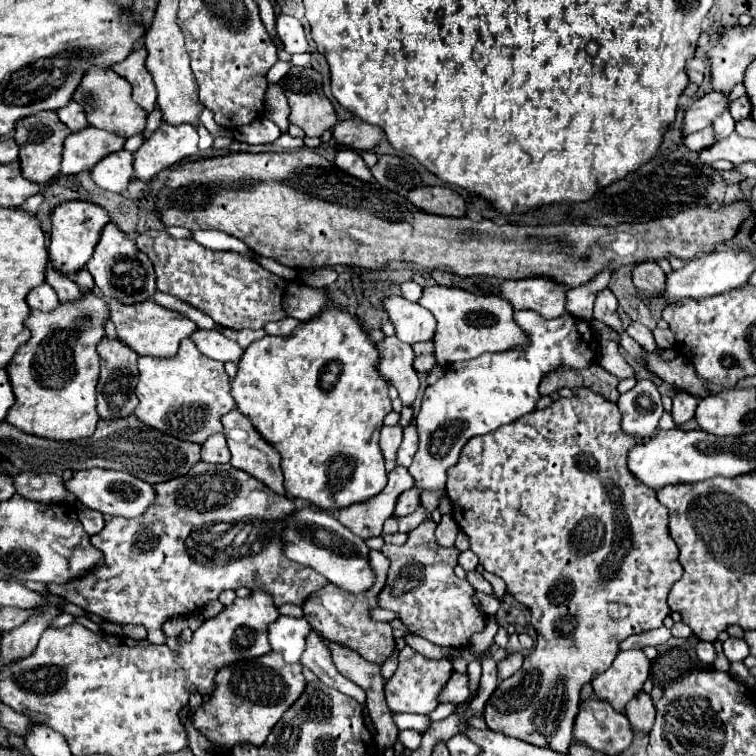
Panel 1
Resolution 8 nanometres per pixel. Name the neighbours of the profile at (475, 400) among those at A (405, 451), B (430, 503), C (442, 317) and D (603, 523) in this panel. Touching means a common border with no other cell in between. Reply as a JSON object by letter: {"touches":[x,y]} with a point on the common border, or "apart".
{"A":{"touches":[417,445]},"B":{"touches":[432,491]},"C":{"touches":[500,351]},"D":{"touches":[480,434]}}

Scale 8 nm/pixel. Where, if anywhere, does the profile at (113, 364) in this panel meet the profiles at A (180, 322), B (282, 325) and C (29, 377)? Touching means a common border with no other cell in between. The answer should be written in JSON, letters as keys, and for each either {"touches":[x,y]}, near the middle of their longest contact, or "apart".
{"A":{"touches":[127,347]},"B":"apart","C":{"touches":[99,377]}}

